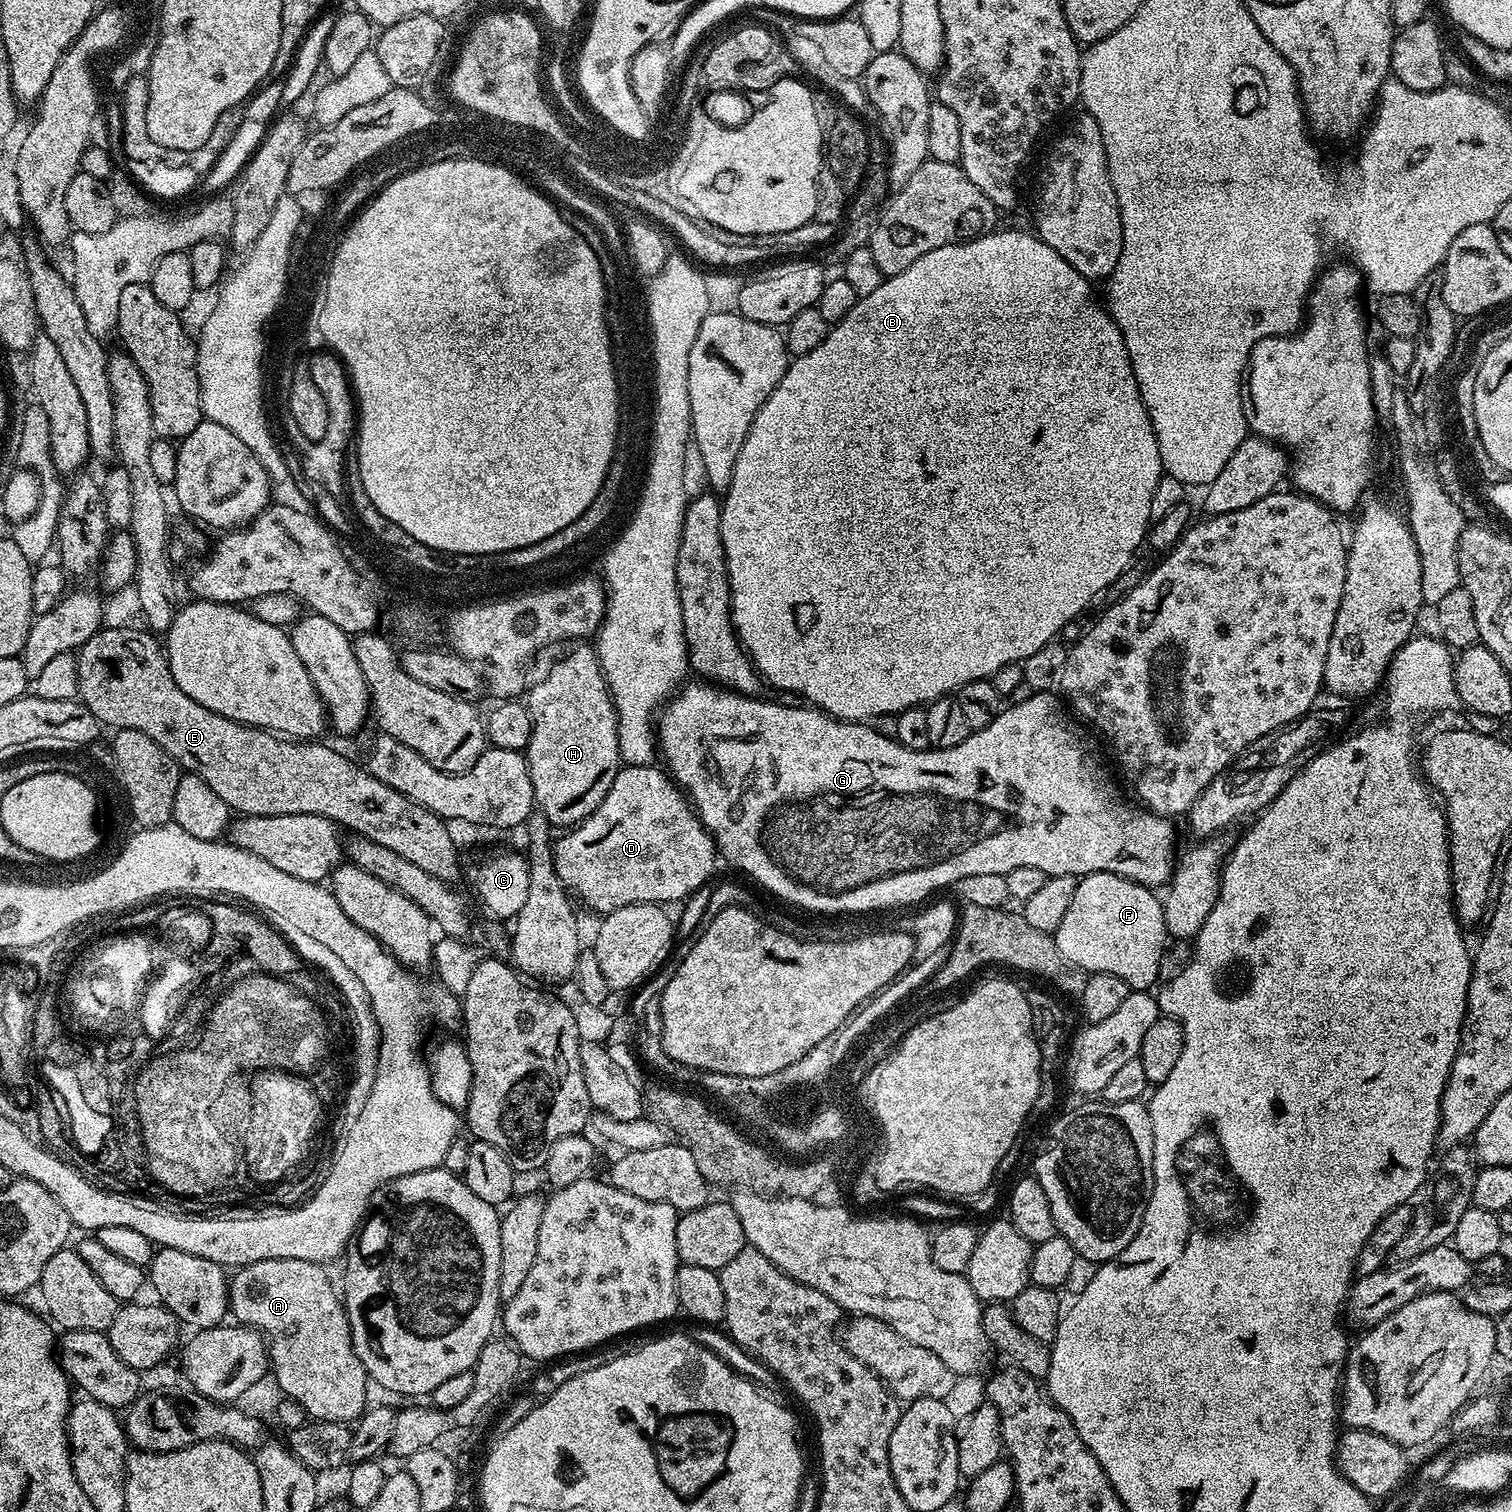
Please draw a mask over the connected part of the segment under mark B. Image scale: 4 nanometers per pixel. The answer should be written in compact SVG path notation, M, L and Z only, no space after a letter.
M993 230L978 236L974 240L965 240L963 244L942 246L938 250L930 250L930 254L922 254L918 262L906 266L902 274L894 274L885 278L878 290L859 297L855 306L837 324L831 325L822 342L822 346L810 350L810 354L795 357L789 363L782 382L766 398L766 402L758 410L750 430L746 434L746 442L738 454L738 462L734 466L732 481L728 483L726 495L720 506L722 522L722 546L728 567L728 580L732 583L732 625L736 628L736 637L744 645L744 650L752 660L756 671L765 681L768 680L776 688L784 692L797 692L805 696L811 707L834 716L845 722L868 722L873 716L888 713L899 714L906 708L914 708L925 702L937 700L940 696L955 693L962 685L971 680L986 680L992 677L999 668L1007 664L1018 664L1030 658L1048 643L1055 641L1063 633L1065 626L1077 619L1079 612L1088 608L1088 603L1095 596L1111 589L1121 572L1133 563L1132 555L1145 543L1148 529L1152 523L1150 518L1150 498L1154 498L1161 476L1165 475L1162 466L1162 454L1158 454L1158 438L1154 426L1150 422L1150 414L1146 414L1146 406L1140 397L1140 391L1134 378L1134 370L1130 366L1128 351L1124 345L1122 334L1112 320L1107 307L1096 301L1092 293L1093 285L1058 250L1054 250L1039 235L1028 232L1000 232Z

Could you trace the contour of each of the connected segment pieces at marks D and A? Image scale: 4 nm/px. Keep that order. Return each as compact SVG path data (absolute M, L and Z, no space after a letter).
M652 764L621 767L598 810L555 841L553 862L558 878L577 901L584 900L586 907L599 914L631 904L668 906L671 900L684 900L711 878L716 860L718 864L716 841L696 815L692 801L663 767L656 767Z
M272 1258L263 1268L258 1263L256 1268L247 1264L235 1271L234 1275L241 1279L240 1297L230 1312L240 1319L237 1321L241 1325L251 1326L266 1337L271 1375L276 1375L276 1384L287 1399L302 1404L312 1420L343 1424L359 1420L366 1411L370 1377L352 1345L344 1302L337 1285L332 1285L328 1270L325 1265L299 1258Z

